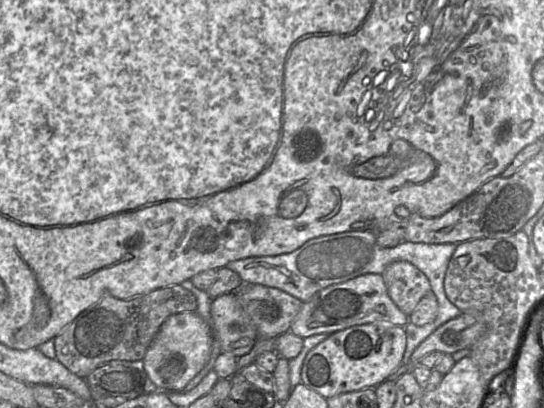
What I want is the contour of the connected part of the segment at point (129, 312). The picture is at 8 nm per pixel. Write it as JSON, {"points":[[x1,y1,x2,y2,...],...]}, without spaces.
{"points":[[180,284,155,289,130,299,104,296,98,303,80,313,54,338,56,359,81,378,86,378,96,368,112,360,143,360,162,323,170,315,195,312,196,309,197,302,194,294]]}

